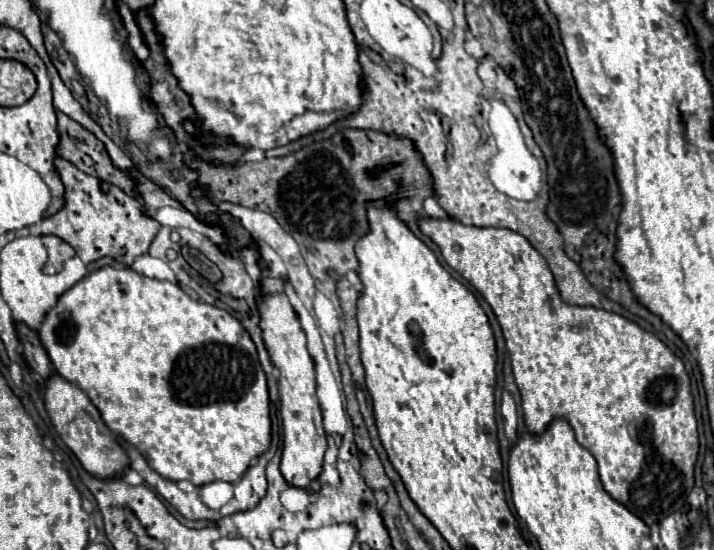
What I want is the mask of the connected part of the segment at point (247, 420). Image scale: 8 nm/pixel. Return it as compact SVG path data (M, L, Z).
M103 267L87 277L83 277L79 283L75 283L69 291L59 297L57 305L47 313L41 329L39 329L39 339L55 367L55 371L65 377L67 381L79 385L91 399L91 403L99 409L105 425L119 437L123 437L127 443L139 449L139 453L149 461L149 465L161 473L161 477L171 479L171 481L181 481L187 479L193 485L201 487L211 481L237 481L245 469L249 467L251 459L259 457L269 449L271 443L271 421L269 421L269 393L267 393L267 381L265 373L259 365L257 351L253 341L249 339L247 331L241 327L241 323L229 315L227 311L207 305L203 301L193 301L177 283L169 281L159 281L159 279L149 279L145 275L135 273L131 267Z

